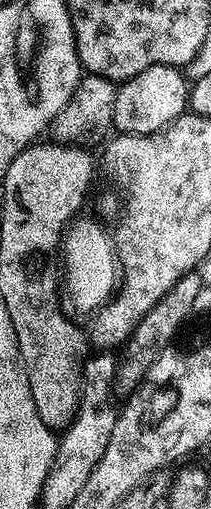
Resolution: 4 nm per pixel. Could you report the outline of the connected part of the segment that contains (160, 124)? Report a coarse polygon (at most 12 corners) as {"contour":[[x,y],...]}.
{"contour":[[154,65],[115,91],[112,126],[145,135],[188,108],[188,78]]}

